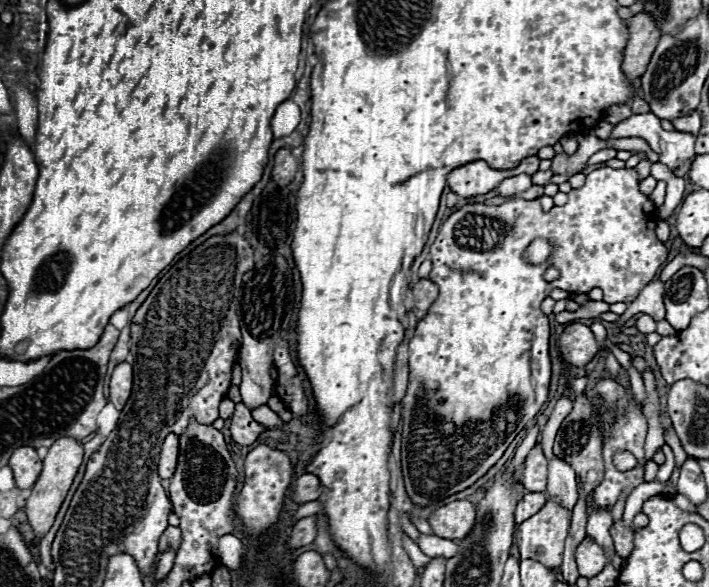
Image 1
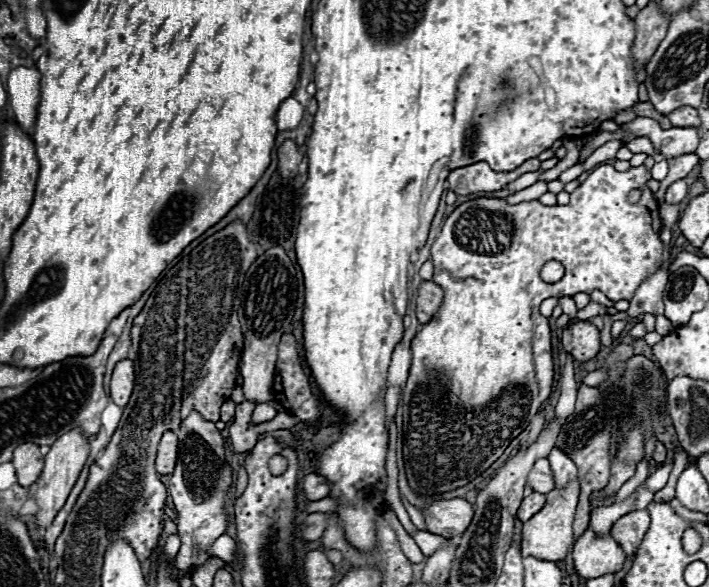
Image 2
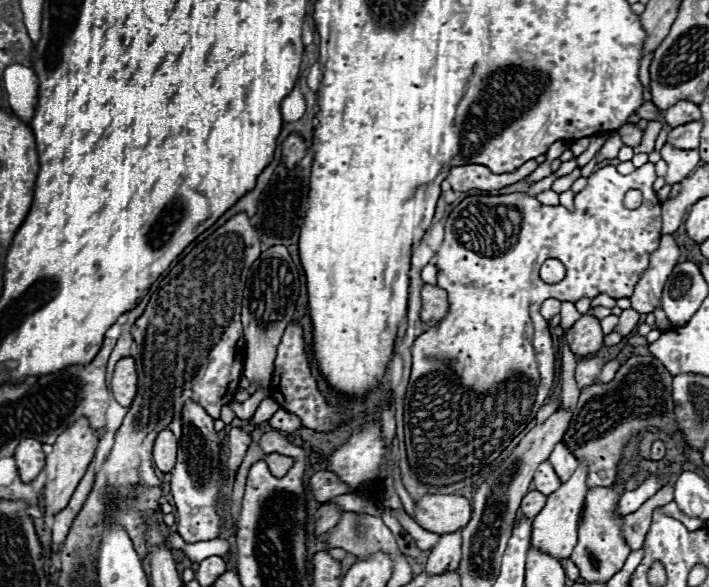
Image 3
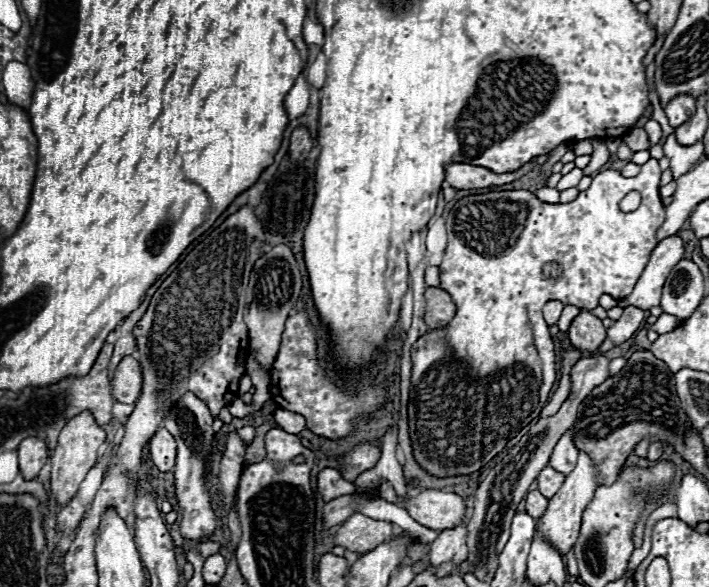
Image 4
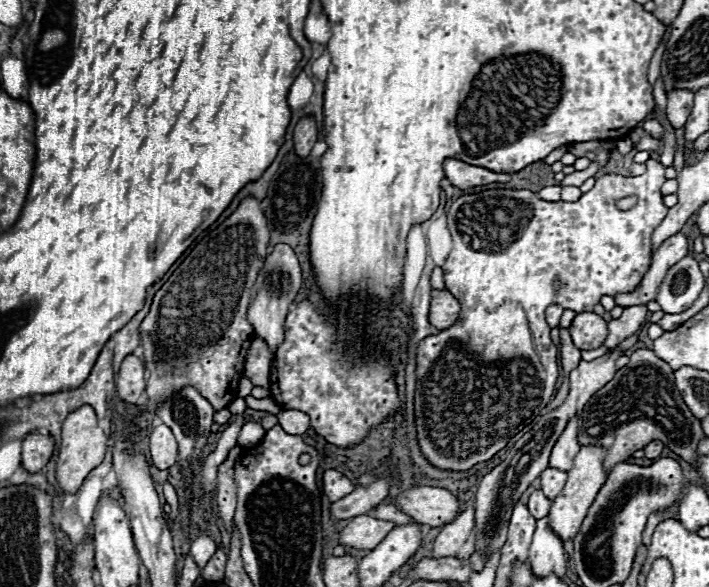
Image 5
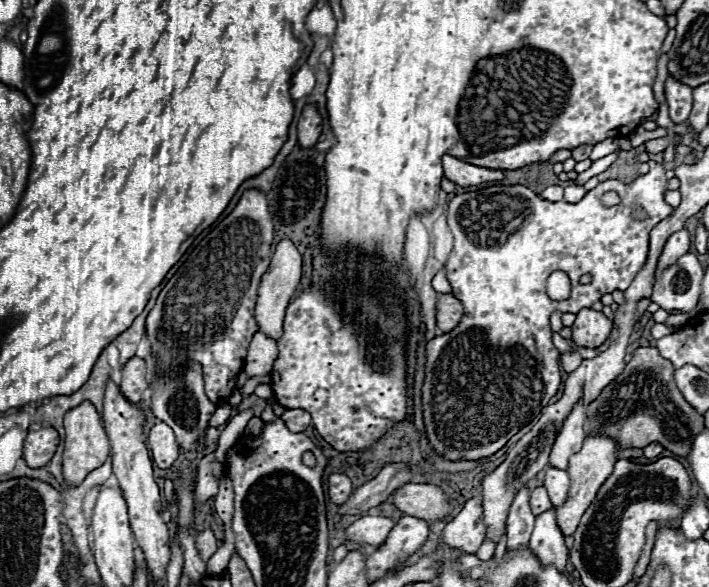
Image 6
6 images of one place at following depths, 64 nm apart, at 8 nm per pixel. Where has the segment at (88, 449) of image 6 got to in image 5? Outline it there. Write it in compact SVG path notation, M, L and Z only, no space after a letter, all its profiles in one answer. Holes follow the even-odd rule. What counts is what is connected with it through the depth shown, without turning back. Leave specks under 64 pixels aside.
M82 406L76 412L72 412L64 420L64 426L62 426L62 442L60 442L58 460L56 460L56 482L58 482L58 488L64 494L76 494L78 488L82 486L84 478L88 476L88 472L94 470L102 462L106 446L108 446L108 436L98 426L94 410L90 406Z

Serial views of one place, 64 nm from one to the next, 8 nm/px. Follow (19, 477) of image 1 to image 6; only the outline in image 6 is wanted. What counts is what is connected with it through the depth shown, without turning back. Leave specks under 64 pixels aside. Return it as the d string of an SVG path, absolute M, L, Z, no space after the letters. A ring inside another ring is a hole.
M54 428L30 430L24 440L24 460L30 468L44 468L60 444L58 432Z

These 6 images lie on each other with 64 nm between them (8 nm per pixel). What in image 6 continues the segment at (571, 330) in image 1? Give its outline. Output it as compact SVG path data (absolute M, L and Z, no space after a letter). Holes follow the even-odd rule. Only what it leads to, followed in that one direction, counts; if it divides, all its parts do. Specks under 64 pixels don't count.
M584 308L576 314L576 322L572 324L572 340L576 346L598 348L606 342L612 332L612 320L608 320L602 312Z

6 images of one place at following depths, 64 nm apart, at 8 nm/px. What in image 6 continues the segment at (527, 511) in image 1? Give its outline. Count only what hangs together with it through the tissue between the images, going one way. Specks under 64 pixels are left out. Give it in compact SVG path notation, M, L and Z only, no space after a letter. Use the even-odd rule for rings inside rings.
M544 486L532 490L532 494L530 494L530 508L532 508L534 516L538 516L538 514L542 514L542 512L546 512L546 510L552 508L552 502L550 502Z

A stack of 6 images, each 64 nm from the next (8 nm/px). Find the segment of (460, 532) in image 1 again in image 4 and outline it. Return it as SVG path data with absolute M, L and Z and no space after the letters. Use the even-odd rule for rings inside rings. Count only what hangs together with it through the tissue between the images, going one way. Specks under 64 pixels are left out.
M422 490L416 498L410 498L404 508L418 524L430 530L448 530L450 526L468 520L466 502L458 494L440 490Z

